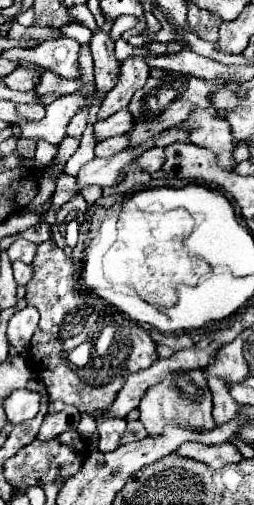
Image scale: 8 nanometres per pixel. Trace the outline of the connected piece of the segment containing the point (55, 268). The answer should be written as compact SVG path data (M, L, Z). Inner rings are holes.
M53 240L39 244L31 266L33 278L27 284L25 300L39 310L41 320L31 338L31 346L27 348L27 362L49 392L49 412L59 412L65 404L87 414L105 410L115 400L129 374L151 366L159 358L153 340L141 326L101 298L85 298L79 294L73 286L75 270L69 270L69 262L61 266L61 248L57 248ZM81 332L85 332L81 342L89 342L91 348L89 362L77 366L69 360L71 348L63 346L63 342L71 336L77 336L79 342Z

